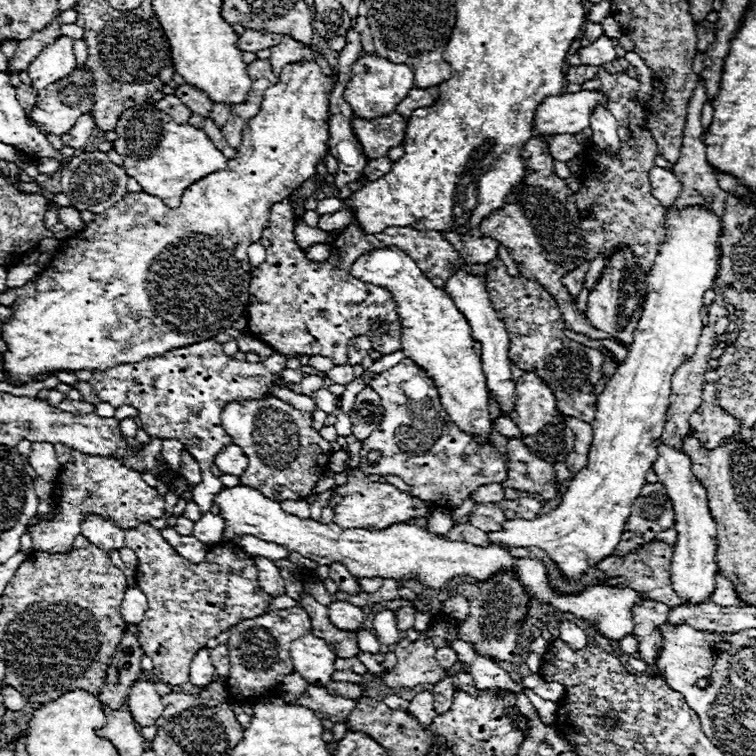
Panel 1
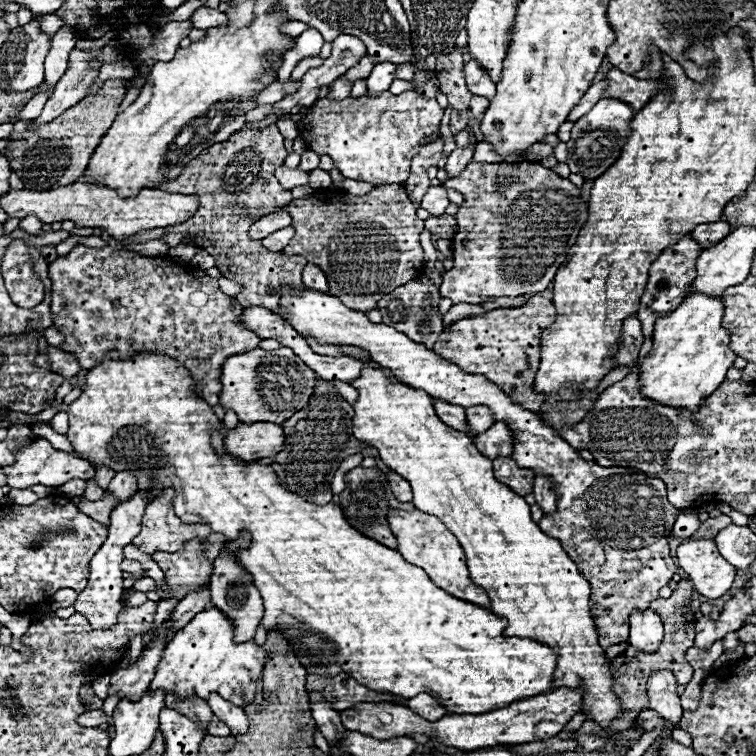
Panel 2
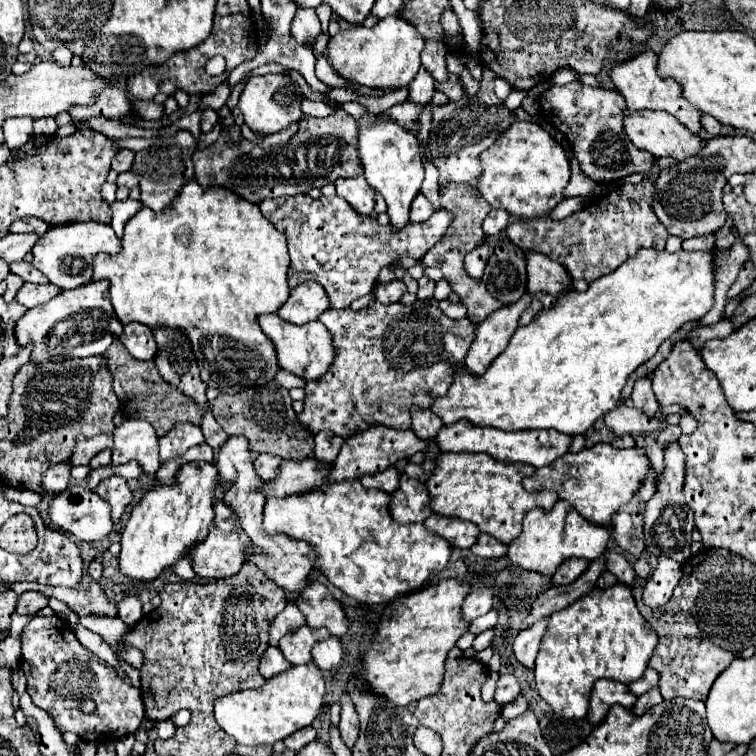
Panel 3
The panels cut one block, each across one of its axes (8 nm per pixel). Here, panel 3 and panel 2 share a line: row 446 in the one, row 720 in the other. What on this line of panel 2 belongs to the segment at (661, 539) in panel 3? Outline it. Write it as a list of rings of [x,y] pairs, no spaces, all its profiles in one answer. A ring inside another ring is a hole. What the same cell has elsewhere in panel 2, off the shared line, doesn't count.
[[[656,670],[650,676],[648,698],[650,698],[650,708],[656,710],[664,720],[676,724],[682,718],[678,684],[670,670]]]

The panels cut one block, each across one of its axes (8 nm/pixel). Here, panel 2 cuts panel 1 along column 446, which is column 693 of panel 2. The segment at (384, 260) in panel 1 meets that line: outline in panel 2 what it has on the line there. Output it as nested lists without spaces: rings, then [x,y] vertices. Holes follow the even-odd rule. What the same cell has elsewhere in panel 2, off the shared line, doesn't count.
[[[690,294],[672,314],[658,318],[652,350],[640,362],[642,396],[650,396],[650,400],[670,404],[672,408],[690,408],[690,412],[698,412],[702,400],[724,382],[728,368],[736,360],[728,346],[730,332],[720,328],[722,316],[722,298]]]

